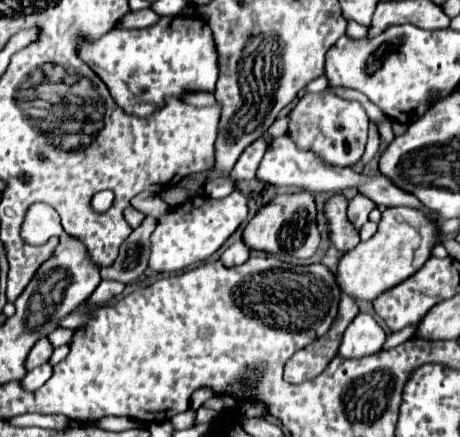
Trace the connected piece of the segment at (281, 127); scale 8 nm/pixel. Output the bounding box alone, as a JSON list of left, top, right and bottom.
[270,116,290,138]

